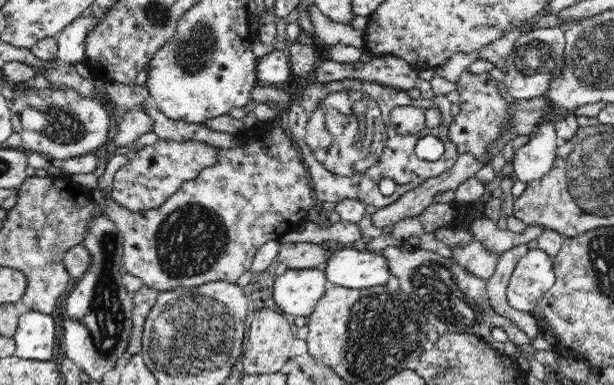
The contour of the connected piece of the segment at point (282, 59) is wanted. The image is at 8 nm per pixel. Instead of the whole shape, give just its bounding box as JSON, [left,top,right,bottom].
[254,48,290,85]

